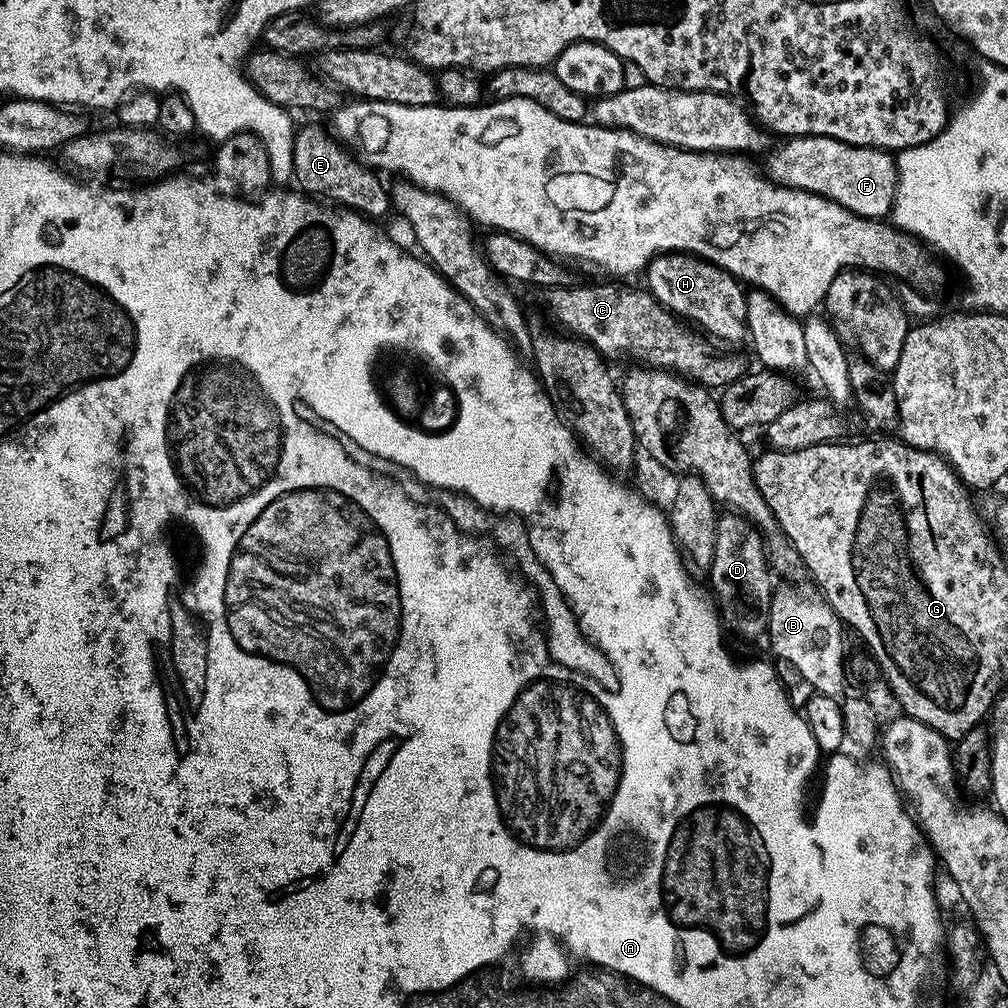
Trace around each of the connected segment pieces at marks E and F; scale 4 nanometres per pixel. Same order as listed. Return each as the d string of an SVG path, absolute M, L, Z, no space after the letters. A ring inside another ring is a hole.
M314 124L299 127L295 138L293 172L295 183L299 184L297 187L307 195L356 211L369 219L387 217L392 208L391 195L387 187L384 188L382 178L345 148L326 128L324 130Z
M794 136L785 139L781 144L784 144L781 148L773 147L767 153L767 156L769 155L768 168L766 167L768 179L784 184L787 188L797 188L833 200L838 206L859 216L884 218L891 213L892 199L896 196L896 162L891 151L854 146L846 142L838 142L829 136Z

